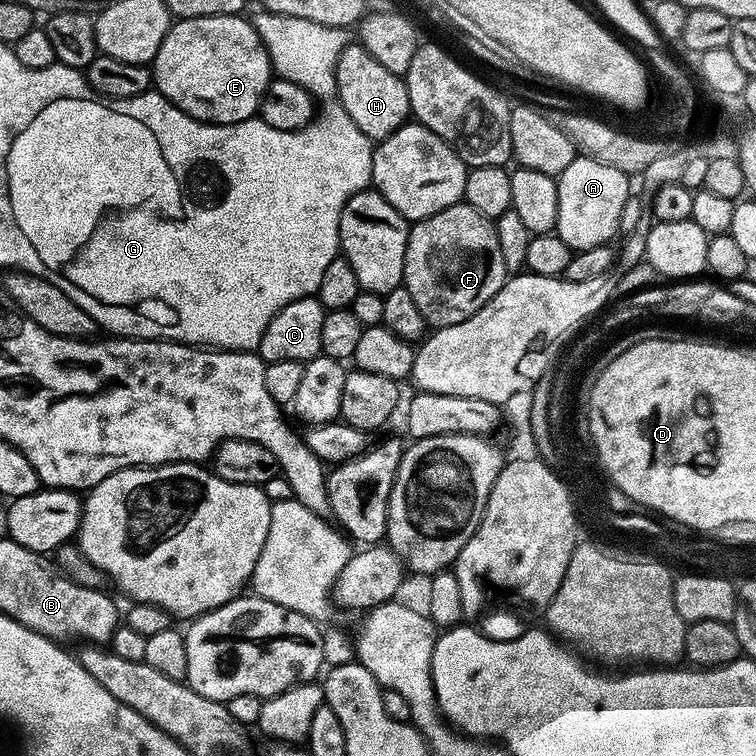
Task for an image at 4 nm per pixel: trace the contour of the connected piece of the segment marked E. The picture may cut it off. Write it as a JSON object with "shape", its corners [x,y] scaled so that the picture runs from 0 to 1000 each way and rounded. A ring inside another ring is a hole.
{"shape":[[[321,20],[233,26],[220,50],[214,50],[214,61],[209,61],[198,94],[205,120],[235,140],[235,146],[271,164],[317,164],[335,157],[344,147],[357,104],[354,70],[347,66],[347,54],[336,45],[332,25]]]}

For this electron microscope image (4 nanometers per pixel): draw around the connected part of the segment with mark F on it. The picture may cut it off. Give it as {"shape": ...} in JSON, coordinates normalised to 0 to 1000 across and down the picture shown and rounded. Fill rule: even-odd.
{"shape":[[[616,267],[595,272],[562,291],[552,291],[541,300],[532,380],[540,385],[542,394],[548,394],[548,405],[553,405],[558,421],[573,435],[616,426],[622,415],[643,405],[643,399],[648,399],[648,394],[659,389],[668,369],[667,343],[659,325],[652,292],[632,278],[627,278]]]}

